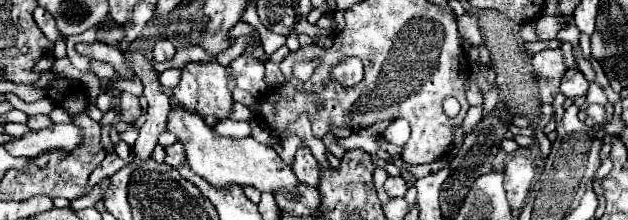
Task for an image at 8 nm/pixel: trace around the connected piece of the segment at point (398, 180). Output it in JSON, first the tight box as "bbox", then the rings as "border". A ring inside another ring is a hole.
{"bbox":[383,176,407,196],"border":[[[389,176],[387,182],[383,184],[383,190],[385,190],[389,196],[405,196],[405,192],[407,192],[407,182],[405,182],[401,176]]]}

